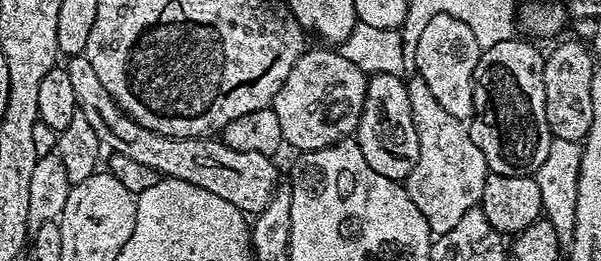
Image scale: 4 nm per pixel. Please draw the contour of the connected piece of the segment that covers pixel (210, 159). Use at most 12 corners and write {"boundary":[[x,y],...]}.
{"boundary":[[67,58],[77,110],[105,150],[262,212],[276,165],[220,139],[142,127]]}

